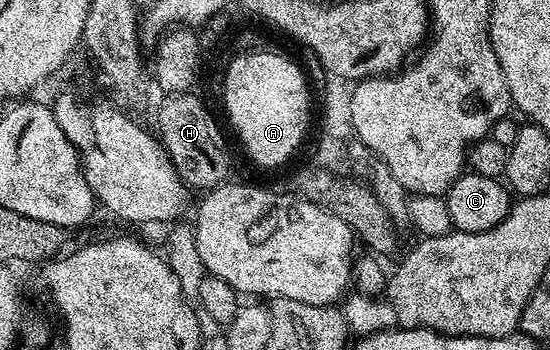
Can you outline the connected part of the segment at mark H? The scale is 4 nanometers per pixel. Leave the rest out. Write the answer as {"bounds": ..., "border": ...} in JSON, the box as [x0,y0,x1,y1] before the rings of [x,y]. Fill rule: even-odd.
{"bounds":[156,91,230,191],"border":[[[194,91],[176,93],[165,98],[166,102],[158,109],[158,129],[156,136],[162,142],[163,149],[169,155],[170,161],[179,177],[186,182],[187,186],[198,188],[198,191],[209,191],[216,185],[221,185],[227,180],[226,172],[230,165],[226,162],[226,145],[222,142],[222,133],[214,122],[212,114],[206,110],[206,105],[194,94]]]}

